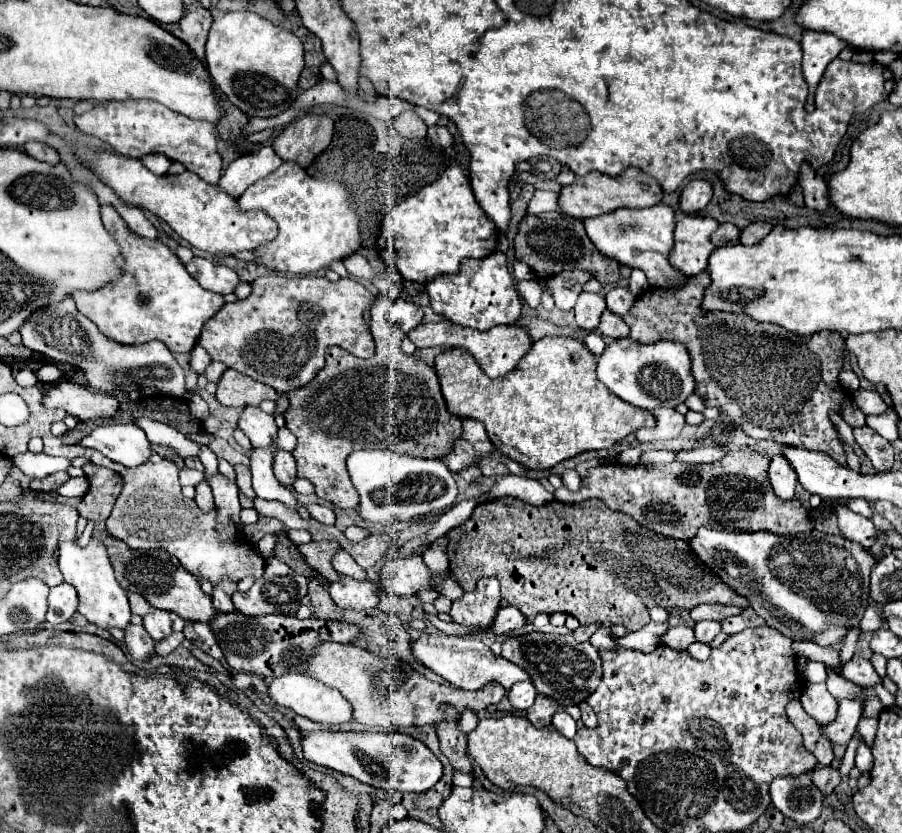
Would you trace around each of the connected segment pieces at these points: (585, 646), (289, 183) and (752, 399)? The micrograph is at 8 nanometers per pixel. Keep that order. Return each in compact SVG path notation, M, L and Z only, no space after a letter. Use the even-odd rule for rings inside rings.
M531 632L527 636L509 638L503 642L503 658L519 664L535 684L535 690L559 704L559 708L567 708L573 704L579 704L587 700L595 688L601 682L603 668L597 648L593 648L589 642L577 642L573 634L543 634L543 632Z
M283 162L277 172L259 180L245 190L239 198L243 210L261 208L279 224L279 236L257 248L261 254L261 264L285 274L313 274L327 268L333 260L341 260L353 254L359 246L359 220L349 208L349 192L345 186L329 180L311 178L297 164Z
M701 272L697 276L693 276L683 288L649 288L647 292L643 292L633 308L623 316L623 320L627 322L627 326L631 328L631 334L629 338L641 342L641 344L655 344L659 340L673 340L673 342L681 342L685 344L689 356L691 356L691 372L693 372L693 378L695 378L695 394L705 402L705 406L711 406L711 408L719 408L725 416L729 416L733 422L737 422L737 426L743 428L743 432L755 440L773 440L773 442L779 442L779 444L789 444L789 446L799 446L799 448L807 448L807 450L821 450L821 452L827 452L831 458L835 458L841 466L847 466L847 456L845 456L845 450L843 450L843 444L839 442L837 438L837 428L833 426L833 422L829 420L829 412L835 410L841 414L841 406L847 402L849 394L845 392L845 388L841 386L839 382L839 372L843 370L843 346L845 346L845 340L841 334L837 332L817 332L815 336L795 336L791 332L787 332L785 328L781 326L775 326L775 324L763 324L763 322L757 322L757 320L751 320L749 316L739 316L739 314L727 314L727 312L703 312L701 310L701 300L703 300L703 290L709 282L709 276L707 272Z

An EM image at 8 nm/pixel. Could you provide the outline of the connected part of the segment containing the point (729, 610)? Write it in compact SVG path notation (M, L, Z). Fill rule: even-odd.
M703 604L703 606L697 606L689 612L689 618L695 620L695 622L701 622L701 620L715 620L715 622L723 622L725 618L729 616L737 616L741 612L741 608L735 608L735 606L721 606L721 604Z

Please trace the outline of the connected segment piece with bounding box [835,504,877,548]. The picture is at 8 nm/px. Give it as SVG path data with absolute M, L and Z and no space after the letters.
M837 504L835 514L839 520L839 530L845 538L863 544L863 548L871 548L877 540L877 530L869 518L863 518L855 512L851 512L847 506Z

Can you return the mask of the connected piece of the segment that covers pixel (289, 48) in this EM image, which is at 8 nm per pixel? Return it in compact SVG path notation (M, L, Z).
M227 12L223 18L213 20L205 58L221 94L247 116L277 116L299 94L297 80L305 66L303 44L293 32L271 24L259 14Z

